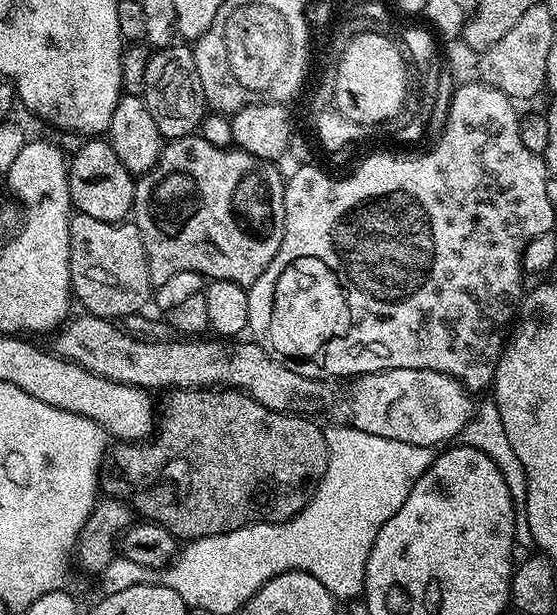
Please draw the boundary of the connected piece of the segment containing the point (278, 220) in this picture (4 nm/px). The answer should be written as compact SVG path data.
M200 136L188 138L176 138L167 141L163 145L156 164L146 174L141 175L134 184L134 208L132 221L134 227L140 232L144 240L144 252L148 256L148 272L150 273L151 287L157 288L168 280L168 276L176 276L181 270L197 270L207 279L232 280L236 284L249 288L251 284L272 264L272 260L278 255L280 244L284 240L284 228L286 227L286 213L284 212L284 174L277 170L274 162L265 162L262 158L252 156L248 152L237 148L223 148L214 146L208 140Z

